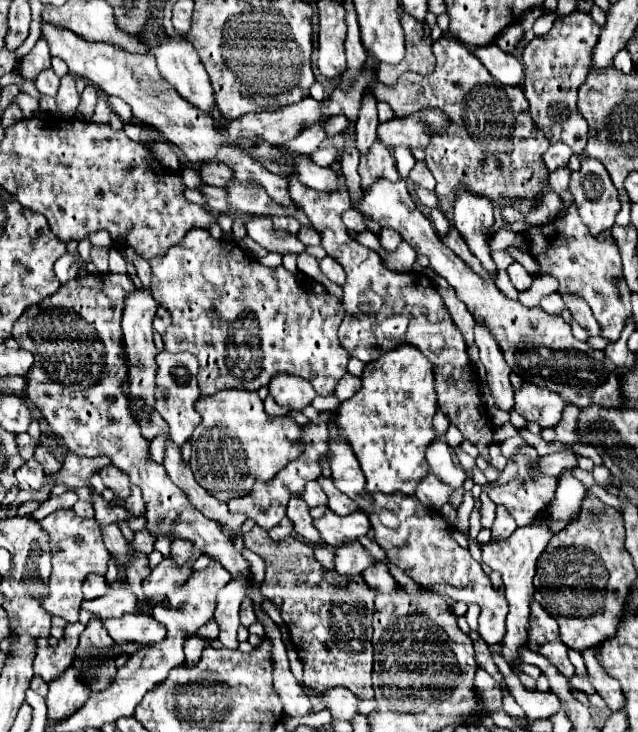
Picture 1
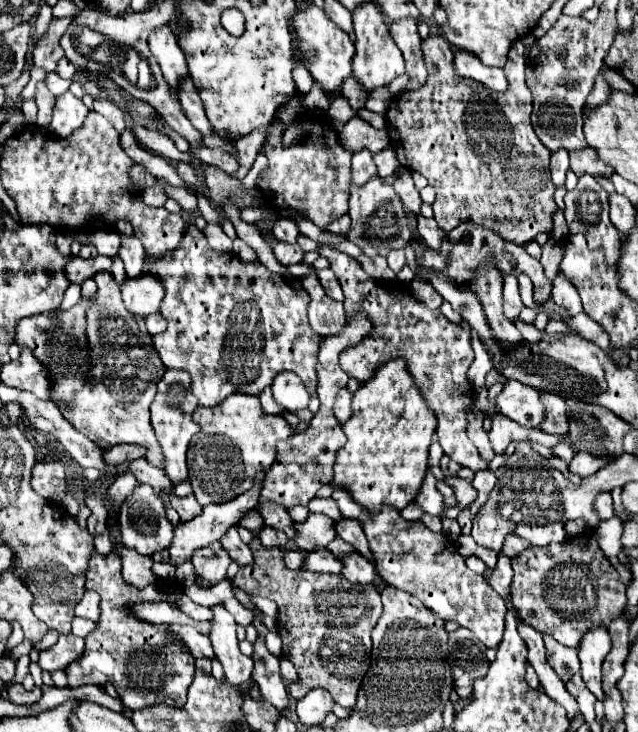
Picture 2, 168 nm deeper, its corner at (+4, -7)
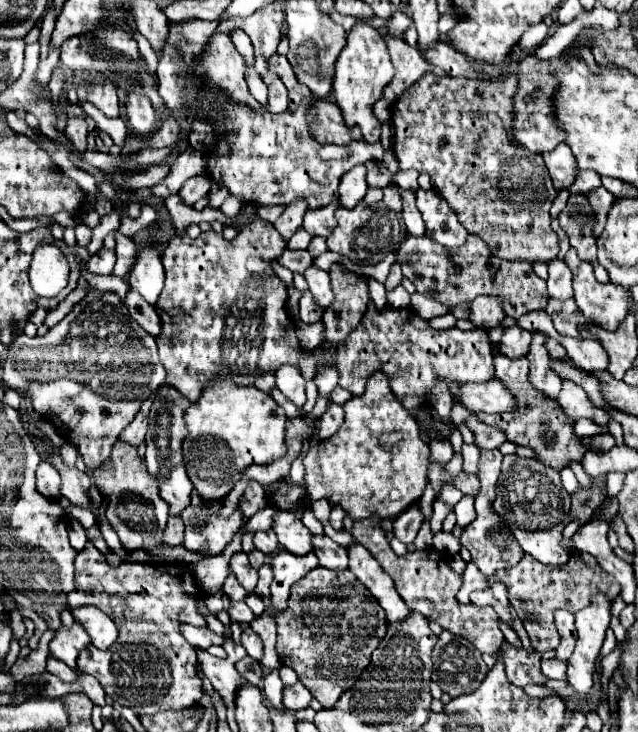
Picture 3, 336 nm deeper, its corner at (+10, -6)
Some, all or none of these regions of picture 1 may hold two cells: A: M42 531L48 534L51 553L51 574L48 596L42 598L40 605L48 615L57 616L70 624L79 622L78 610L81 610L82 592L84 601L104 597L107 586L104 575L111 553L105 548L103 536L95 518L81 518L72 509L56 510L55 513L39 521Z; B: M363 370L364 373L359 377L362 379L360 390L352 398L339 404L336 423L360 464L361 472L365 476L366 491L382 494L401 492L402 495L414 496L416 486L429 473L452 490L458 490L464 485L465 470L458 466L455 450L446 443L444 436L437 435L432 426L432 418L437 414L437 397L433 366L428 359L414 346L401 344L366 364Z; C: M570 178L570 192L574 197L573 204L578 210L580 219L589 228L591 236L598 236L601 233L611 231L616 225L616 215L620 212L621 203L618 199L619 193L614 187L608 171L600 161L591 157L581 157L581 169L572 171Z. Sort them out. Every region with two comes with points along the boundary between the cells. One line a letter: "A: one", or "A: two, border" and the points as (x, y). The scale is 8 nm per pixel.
A: two, border (103, 576), (101, 574), (90, 574), (82, 583), (83, 591)
B: two, border (438, 436), (425, 448), (424, 457), (429, 472)
C: one

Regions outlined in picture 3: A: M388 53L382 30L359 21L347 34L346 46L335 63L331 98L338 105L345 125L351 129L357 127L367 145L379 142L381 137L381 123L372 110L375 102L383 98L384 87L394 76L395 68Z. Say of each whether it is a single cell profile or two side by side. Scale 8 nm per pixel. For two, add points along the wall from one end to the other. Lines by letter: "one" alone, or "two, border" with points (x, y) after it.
A: one

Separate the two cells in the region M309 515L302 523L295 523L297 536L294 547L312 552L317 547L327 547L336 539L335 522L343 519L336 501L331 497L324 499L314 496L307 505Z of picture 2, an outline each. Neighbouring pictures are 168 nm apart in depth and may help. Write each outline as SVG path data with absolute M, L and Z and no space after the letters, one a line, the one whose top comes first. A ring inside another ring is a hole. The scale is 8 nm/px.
M314 496L314 498L308 503L307 508L309 513L322 513L335 522L339 519L343 519L343 515L337 506L336 501L332 499L332 496L327 499Z
M309 513L302 523L295 523L297 536L294 547L312 552L317 547L327 547L336 539L335 521L322 513Z

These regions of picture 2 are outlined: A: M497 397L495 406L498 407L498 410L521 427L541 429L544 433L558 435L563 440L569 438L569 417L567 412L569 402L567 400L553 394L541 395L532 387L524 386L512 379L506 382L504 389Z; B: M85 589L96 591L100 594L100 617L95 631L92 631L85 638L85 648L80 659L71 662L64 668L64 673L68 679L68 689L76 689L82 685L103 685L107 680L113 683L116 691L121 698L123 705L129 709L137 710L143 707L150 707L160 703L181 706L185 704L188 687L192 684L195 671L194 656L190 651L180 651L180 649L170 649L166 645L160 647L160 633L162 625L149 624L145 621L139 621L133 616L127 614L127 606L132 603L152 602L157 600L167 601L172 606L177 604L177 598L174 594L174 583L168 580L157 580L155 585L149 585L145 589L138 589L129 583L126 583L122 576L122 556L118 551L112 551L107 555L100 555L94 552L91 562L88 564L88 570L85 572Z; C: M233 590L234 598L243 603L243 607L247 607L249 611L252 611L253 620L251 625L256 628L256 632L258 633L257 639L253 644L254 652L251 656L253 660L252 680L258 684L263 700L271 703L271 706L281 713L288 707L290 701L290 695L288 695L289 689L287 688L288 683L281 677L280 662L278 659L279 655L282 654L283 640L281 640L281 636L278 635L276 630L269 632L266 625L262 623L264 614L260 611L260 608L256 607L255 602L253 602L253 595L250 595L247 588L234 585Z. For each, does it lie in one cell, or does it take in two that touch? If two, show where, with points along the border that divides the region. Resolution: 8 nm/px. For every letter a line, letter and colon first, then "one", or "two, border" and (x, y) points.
A: two, border (542, 395), (540, 398), (546, 414), (540, 428)
B: one
C: two, border (269, 632), (264, 638), (264, 644), (277, 657)

